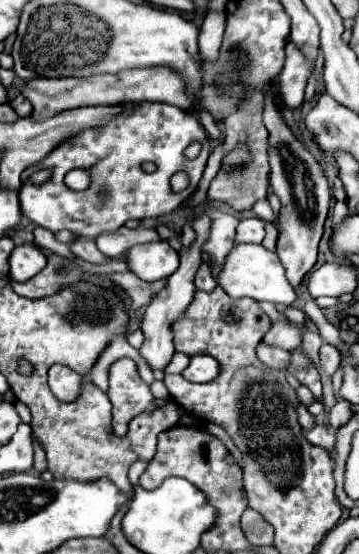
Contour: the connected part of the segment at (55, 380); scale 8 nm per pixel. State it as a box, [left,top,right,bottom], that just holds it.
[48,364,80,402]

